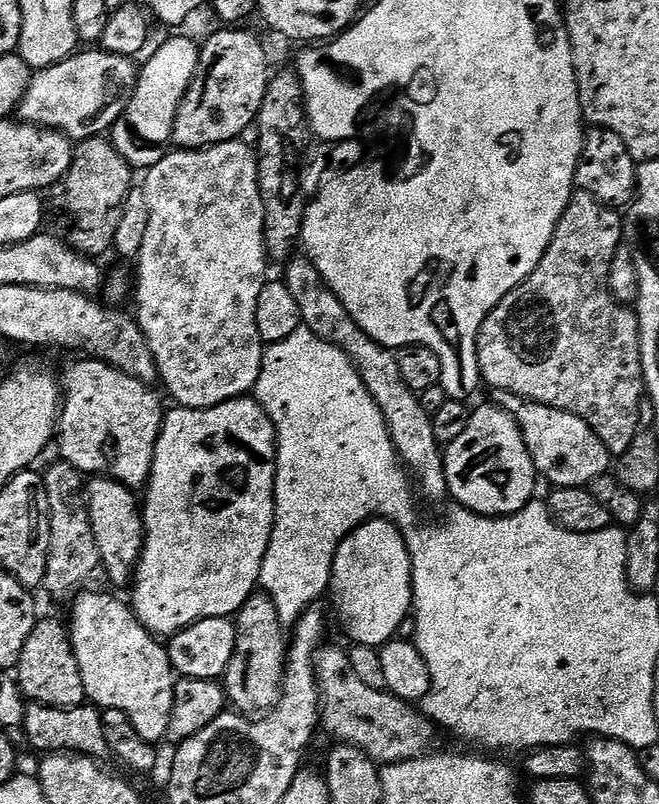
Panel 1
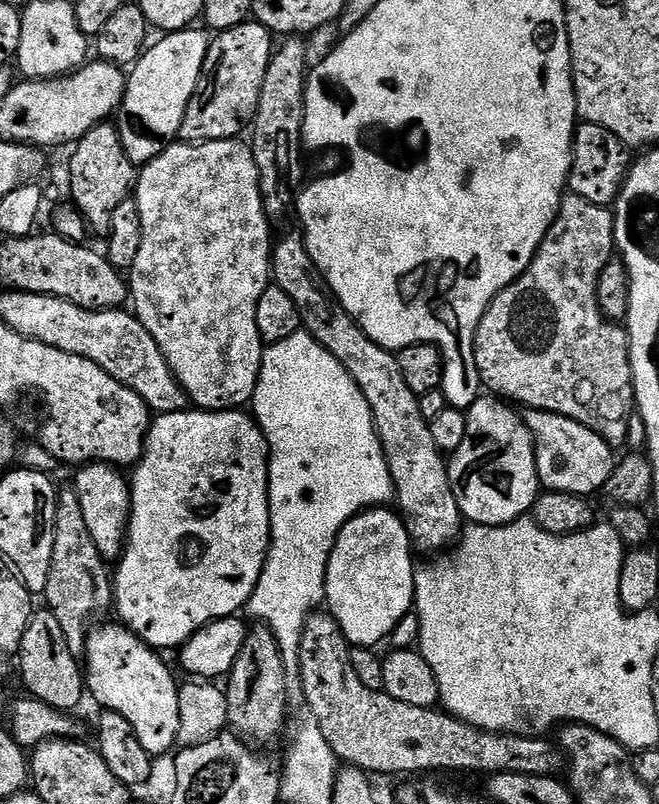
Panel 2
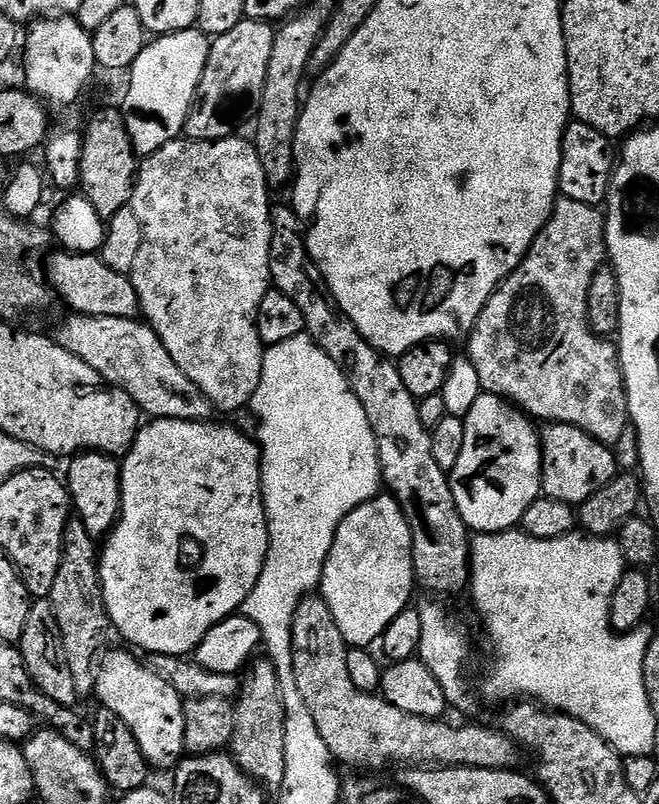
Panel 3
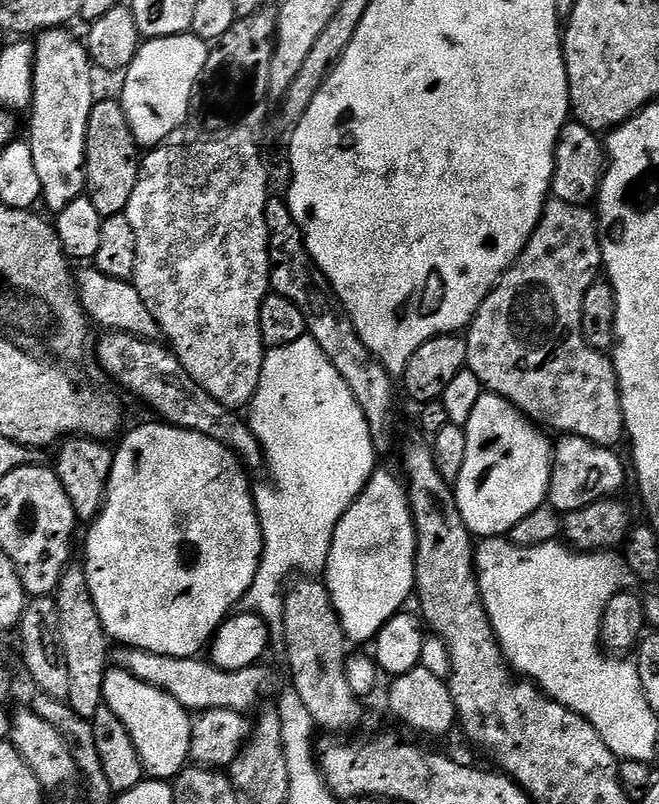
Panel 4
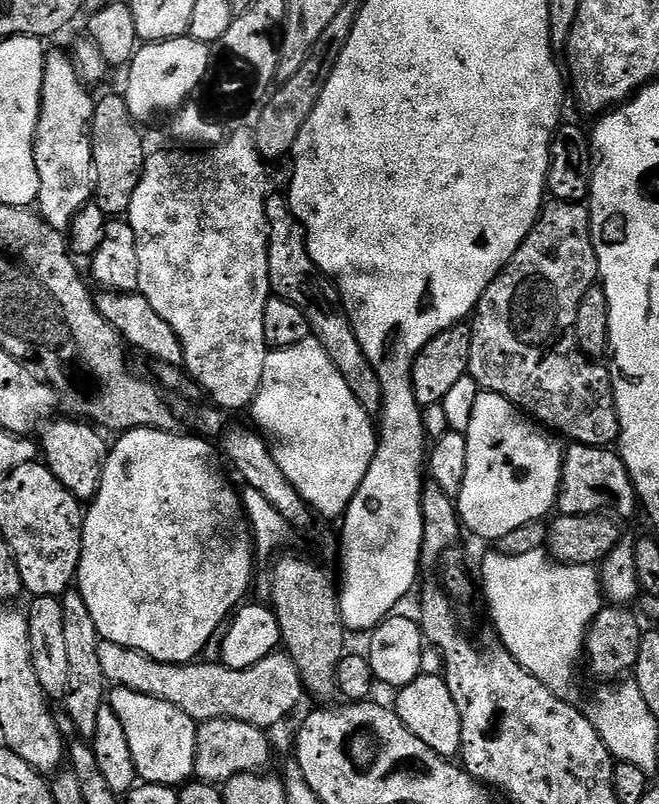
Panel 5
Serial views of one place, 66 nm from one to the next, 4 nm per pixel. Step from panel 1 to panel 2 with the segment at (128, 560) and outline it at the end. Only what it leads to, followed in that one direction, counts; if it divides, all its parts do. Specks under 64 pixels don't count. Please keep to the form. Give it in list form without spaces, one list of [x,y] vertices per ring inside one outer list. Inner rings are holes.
[[[86,464],[74,481],[78,494],[78,502],[82,505],[82,515],[90,530],[90,539],[98,546],[98,554],[102,554],[105,562],[119,561],[124,553],[124,545],[128,539],[128,519],[132,513],[132,490],[130,480],[124,476],[114,464]]]

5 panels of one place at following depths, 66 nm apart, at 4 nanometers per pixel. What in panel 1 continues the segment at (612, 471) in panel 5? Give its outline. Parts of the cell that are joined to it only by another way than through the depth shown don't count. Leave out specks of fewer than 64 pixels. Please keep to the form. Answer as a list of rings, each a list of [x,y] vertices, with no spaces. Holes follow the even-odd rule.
[[[496,392],[494,400],[518,422],[541,481],[549,480],[552,488],[588,488],[598,477],[609,475],[614,457],[602,446],[602,438],[598,438],[582,418],[509,392]]]

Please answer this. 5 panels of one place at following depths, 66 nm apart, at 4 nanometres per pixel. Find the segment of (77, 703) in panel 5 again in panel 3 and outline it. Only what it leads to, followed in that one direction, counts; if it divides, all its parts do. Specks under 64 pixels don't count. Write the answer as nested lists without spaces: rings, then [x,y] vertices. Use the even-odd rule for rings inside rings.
[[[75,518],[69,519],[64,531],[62,562],[58,566],[58,575],[54,577],[54,590],[50,599],[54,606],[54,618],[58,618],[58,630],[66,650],[66,662],[74,678],[77,697],[91,697],[96,690],[98,657],[105,647],[104,635],[110,632],[110,625],[100,585],[98,544],[86,526],[82,526],[82,522]]]

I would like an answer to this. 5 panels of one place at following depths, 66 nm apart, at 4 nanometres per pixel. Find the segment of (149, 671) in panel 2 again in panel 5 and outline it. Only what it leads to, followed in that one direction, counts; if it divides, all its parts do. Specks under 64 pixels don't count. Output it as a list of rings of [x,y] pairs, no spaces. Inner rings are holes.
[[[113,687],[107,693],[106,704],[114,710],[114,714],[118,714],[122,727],[126,730],[126,738],[130,741],[130,754],[134,754],[136,775],[143,783],[183,786],[193,779],[196,770],[197,721],[191,720],[186,713],[178,710],[178,706],[170,702],[162,702],[150,694],[142,694],[129,688]]]

